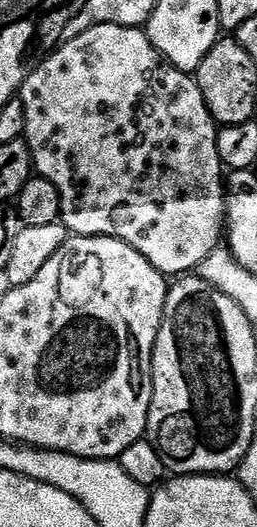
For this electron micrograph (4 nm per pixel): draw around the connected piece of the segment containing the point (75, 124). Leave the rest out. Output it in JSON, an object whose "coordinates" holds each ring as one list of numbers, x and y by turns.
{"coordinates":[[91,25,80,35,63,40,53,53,39,60,26,74,26,82,20,90,21,97,22,113,26,116,24,140,30,149,33,172,48,179,48,183,56,187,60,195,61,224,65,225,73,236,120,239,140,251,140,255,144,255,144,259,148,259,148,263,152,263,152,267,156,267,156,271,164,275,189,274,197,270,198,264,208,259,214,249,219,248,221,241,218,240,223,240,224,237,228,192,224,184,224,166,218,158,216,147,219,126,210,116,197,80,162,57,160,51,152,47,148,35,141,28,132,25]]}

